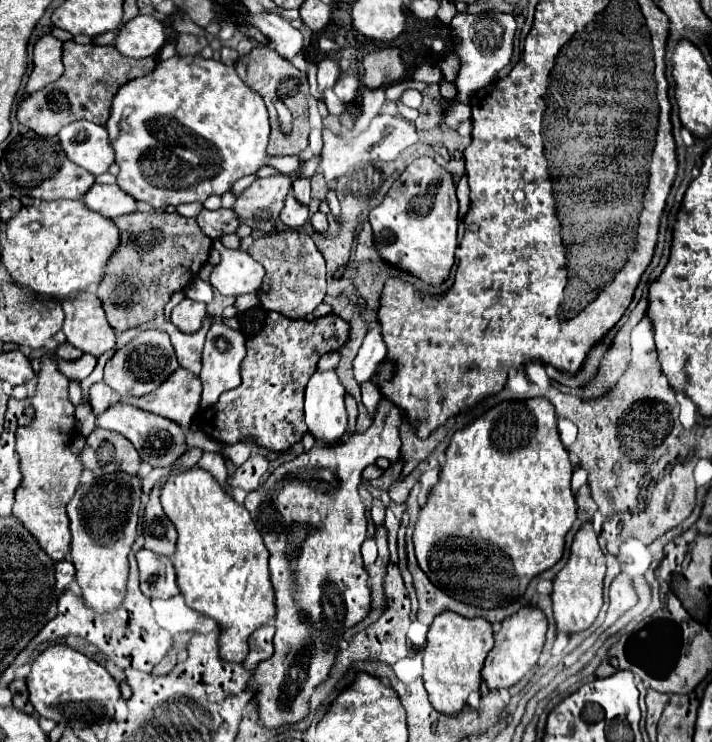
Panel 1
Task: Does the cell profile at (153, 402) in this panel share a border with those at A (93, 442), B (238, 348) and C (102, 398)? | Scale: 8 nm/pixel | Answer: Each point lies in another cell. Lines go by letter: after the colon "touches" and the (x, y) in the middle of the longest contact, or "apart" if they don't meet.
A: apart
B: touches (201, 391)
C: apart

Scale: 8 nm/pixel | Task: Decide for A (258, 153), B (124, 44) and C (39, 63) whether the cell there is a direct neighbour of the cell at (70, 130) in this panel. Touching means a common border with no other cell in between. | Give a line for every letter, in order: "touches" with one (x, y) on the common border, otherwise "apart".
A: touches (110, 142)
B: apart
C: apart

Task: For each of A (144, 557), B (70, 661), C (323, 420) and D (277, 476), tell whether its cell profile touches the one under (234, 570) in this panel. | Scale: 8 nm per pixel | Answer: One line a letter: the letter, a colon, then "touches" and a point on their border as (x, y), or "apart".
A: touches (175, 575)
B: apart
C: apart
D: touches (267, 560)

